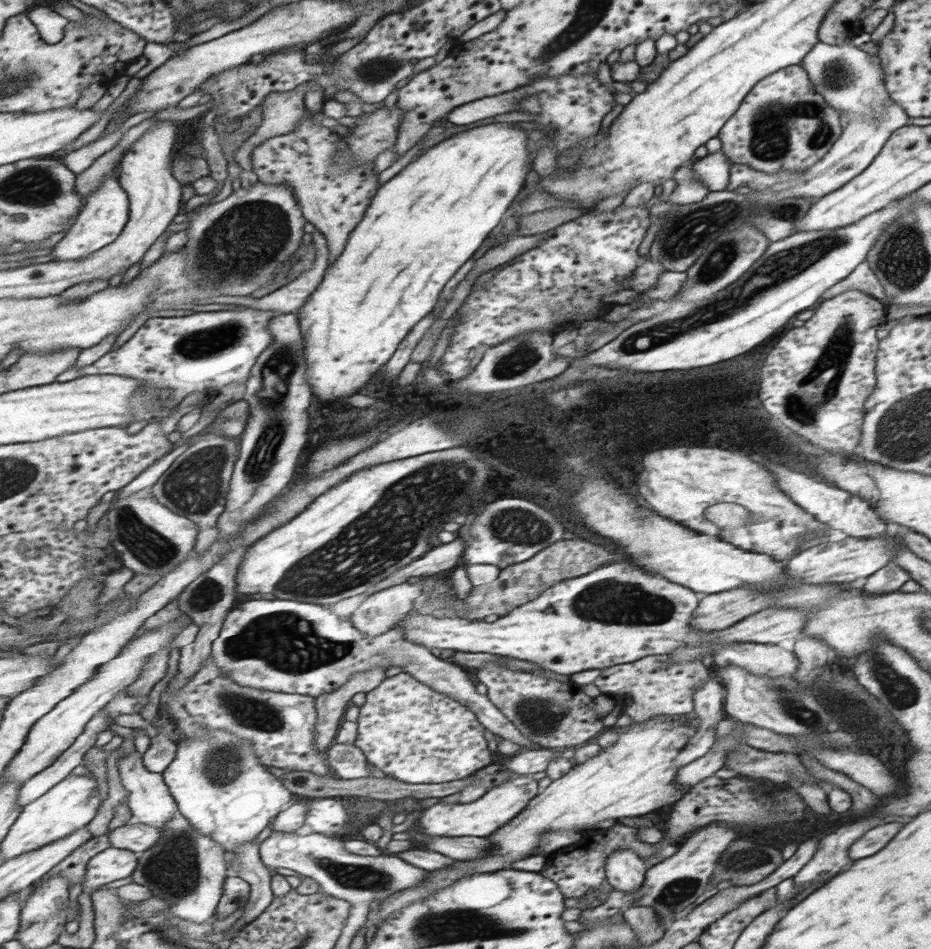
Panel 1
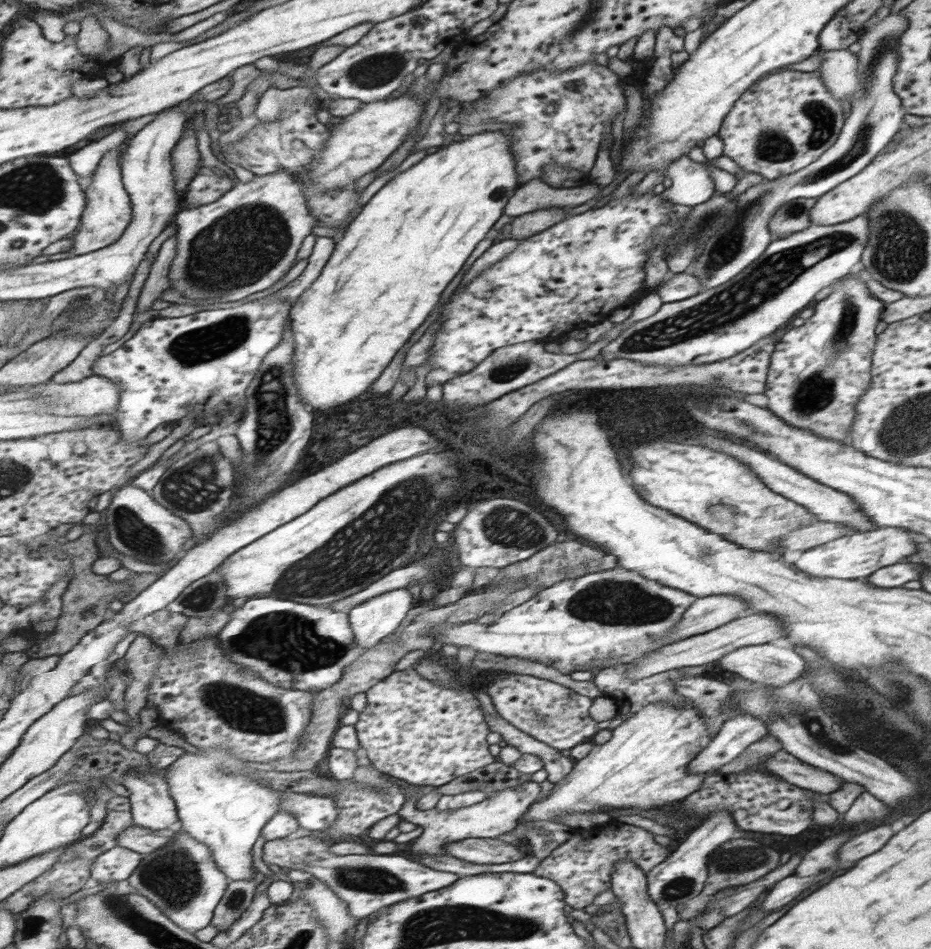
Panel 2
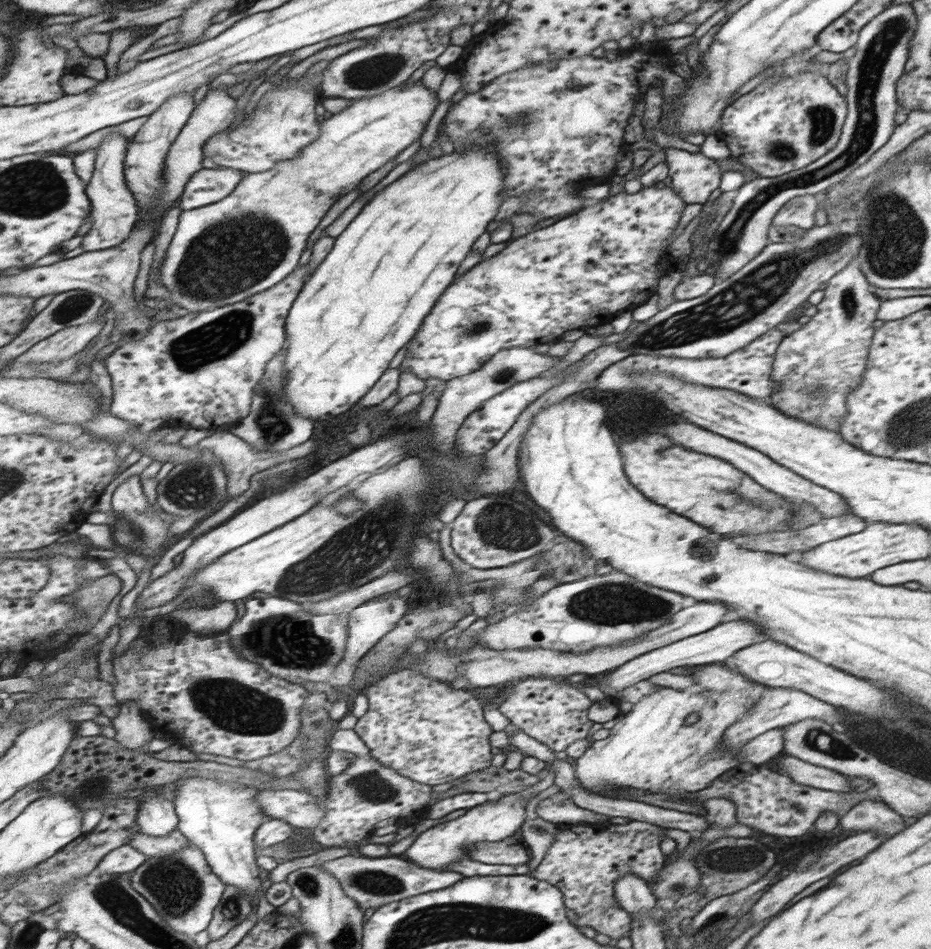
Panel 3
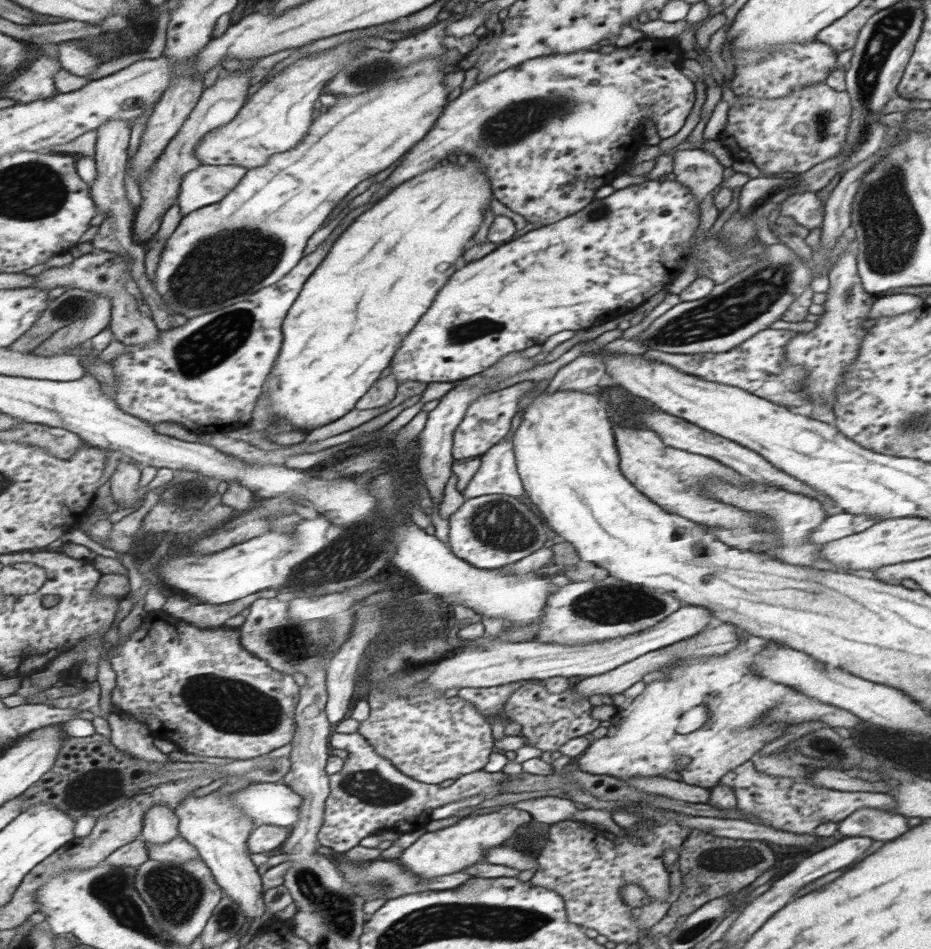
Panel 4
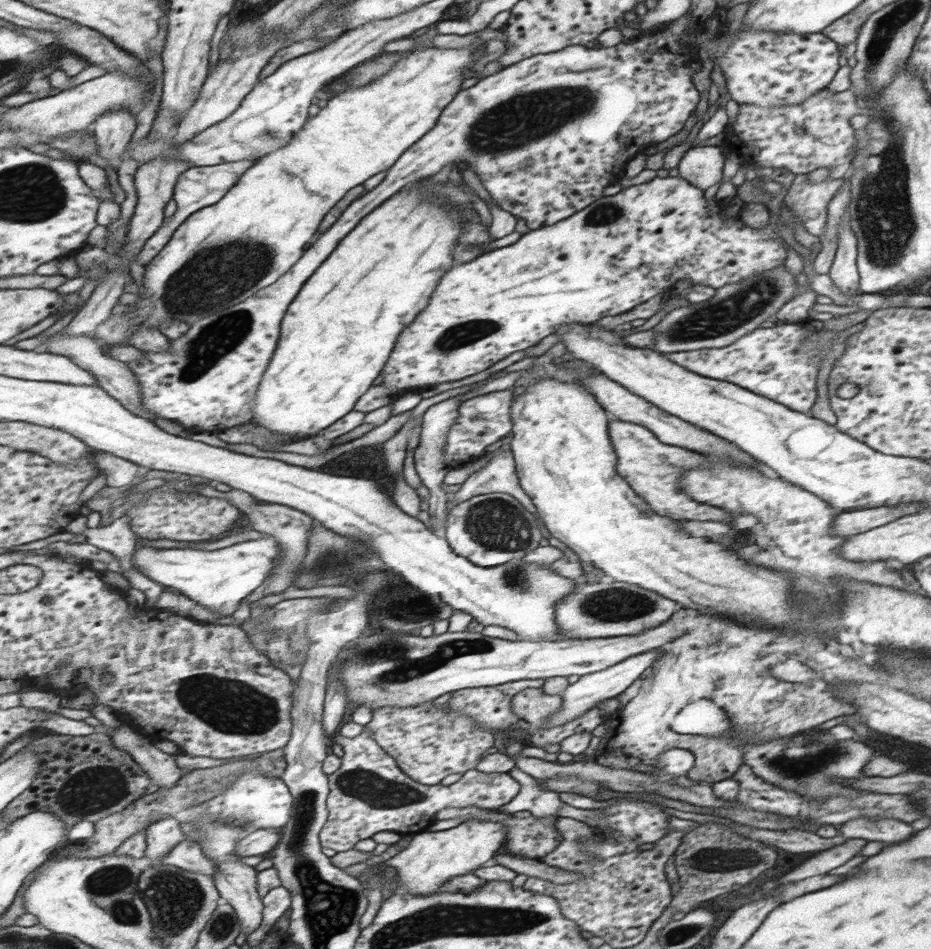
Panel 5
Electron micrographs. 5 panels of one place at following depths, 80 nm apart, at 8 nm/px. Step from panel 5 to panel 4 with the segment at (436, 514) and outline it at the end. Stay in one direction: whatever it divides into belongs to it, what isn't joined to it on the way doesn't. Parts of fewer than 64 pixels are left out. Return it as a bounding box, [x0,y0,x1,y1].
[418,351,533,506]

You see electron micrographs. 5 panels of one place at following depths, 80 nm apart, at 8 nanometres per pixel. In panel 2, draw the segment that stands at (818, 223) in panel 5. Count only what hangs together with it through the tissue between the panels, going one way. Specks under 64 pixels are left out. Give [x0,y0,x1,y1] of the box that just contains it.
[767,198,816,238]

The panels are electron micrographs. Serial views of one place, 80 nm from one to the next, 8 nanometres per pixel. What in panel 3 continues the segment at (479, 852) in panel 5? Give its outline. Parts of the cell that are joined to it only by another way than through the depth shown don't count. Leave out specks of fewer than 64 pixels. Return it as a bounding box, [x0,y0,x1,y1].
[404,782,543,870]

